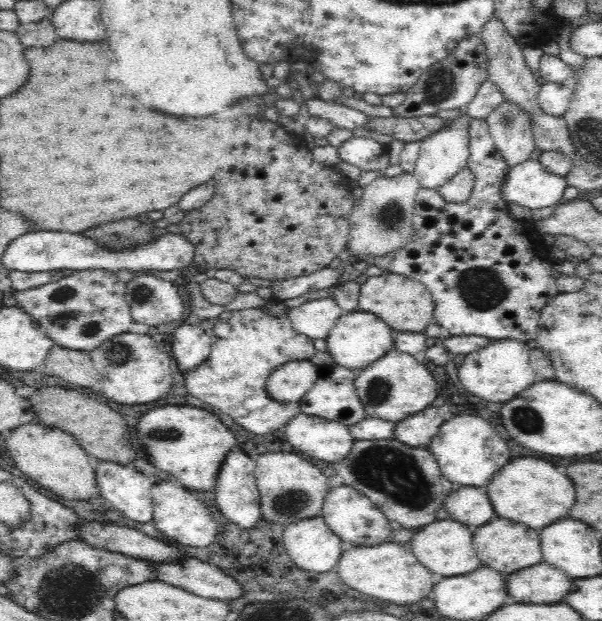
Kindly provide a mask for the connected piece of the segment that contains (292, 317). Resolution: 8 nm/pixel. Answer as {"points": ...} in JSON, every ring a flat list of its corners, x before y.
{"points":[[332,296,311,300,289,310,288,320,293,329,313,341,327,339,331,328,344,313,336,306]]}

